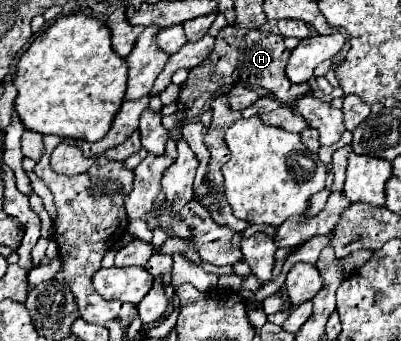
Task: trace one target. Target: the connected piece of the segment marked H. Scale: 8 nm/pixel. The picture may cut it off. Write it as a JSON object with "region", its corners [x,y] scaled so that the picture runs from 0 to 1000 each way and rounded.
{"region":[[[561,76],[536,117],[536,147],[526,164],[471,205],[471,229],[461,252],[451,252],[446,287],[461,299],[466,328],[461,334],[431,334],[431,340],[406,340],[406,370],[416,381],[436,375],[451,352],[456,358],[481,358],[491,352],[516,317],[521,317],[521,287],[536,287],[541,264],[591,252],[591,246],[616,246],[626,258],[661,258],[671,264],[686,287],[696,287],[706,305],[726,305],[731,293],[751,287],[761,264],[771,264],[771,246],[731,246],[711,223],[711,188],[721,176],[721,147],[706,129],[706,106],[671,100],[656,88],[631,88],[611,94],[611,82],[586,82],[586,76]]]}

